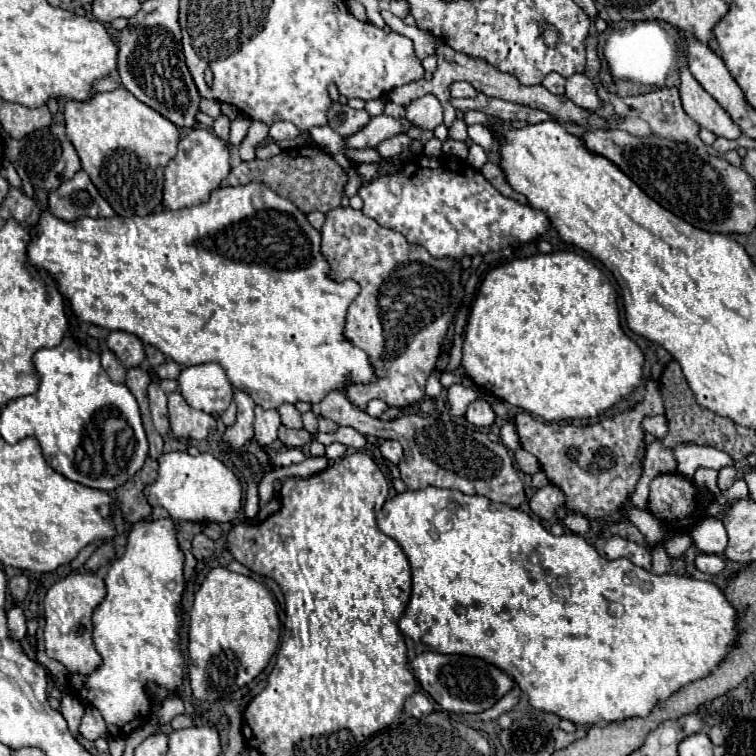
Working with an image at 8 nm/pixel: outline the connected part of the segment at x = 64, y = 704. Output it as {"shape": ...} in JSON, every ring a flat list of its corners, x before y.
{"shape":[[63,696,61,698,61,714,69,724,69,732,77,738,79,736,79,724,83,718,83,704,75,696]]}

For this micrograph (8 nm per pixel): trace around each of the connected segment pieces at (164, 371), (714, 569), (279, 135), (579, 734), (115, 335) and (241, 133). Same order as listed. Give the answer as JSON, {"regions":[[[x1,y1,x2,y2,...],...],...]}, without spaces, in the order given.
{"regions":[[[167,360,155,372,157,372,159,378,177,378,179,372,181,372,181,366,177,362,173,362,173,360]],[[700,553,695,559,695,566,703,573,715,575,725,568,725,561,722,556]],[[275,122,269,130,269,136,273,140,285,140,285,138,297,138,301,132,291,122]],[[579,728,577,732,573,732,573,734,569,734,569,732,563,732,563,730,553,730,553,738,555,738,555,746,557,748,565,748,565,746,569,746,571,742,575,742,575,740,579,740,579,738,583,738,585,736,585,730,583,728]],[[109,332,109,336,107,336,105,342,107,342,107,348,127,368,139,366,143,362,143,358,145,358,145,354,143,354,143,342,137,336,129,334,129,332]],[[237,114,237,118,231,120,231,126,229,126,229,144,237,146,245,138,247,128,249,128,249,122,251,120,247,116,243,116,243,114]]]}

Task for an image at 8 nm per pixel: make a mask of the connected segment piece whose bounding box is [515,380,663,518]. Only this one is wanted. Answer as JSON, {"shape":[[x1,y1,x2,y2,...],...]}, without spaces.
{"shape":[[649,380,645,384,645,398,639,404,615,416,605,416,597,424,573,426,541,422,531,414,521,412,515,416,515,428,521,448,533,454,549,482,565,492,565,508,583,514,585,518,607,518,627,504,629,494,635,490,641,478,645,456,645,432,641,422,647,416,657,414,663,414,663,402,657,382]]}

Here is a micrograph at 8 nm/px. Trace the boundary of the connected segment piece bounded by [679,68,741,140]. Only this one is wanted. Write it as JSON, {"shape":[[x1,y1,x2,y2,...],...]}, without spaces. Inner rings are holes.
{"shape":[[681,68,679,78,681,78,679,84,681,104,689,118,693,118,701,128,711,130,715,136,723,136,729,140,741,136,739,126,731,122,729,114,701,88,701,84,691,76,687,68]]}

